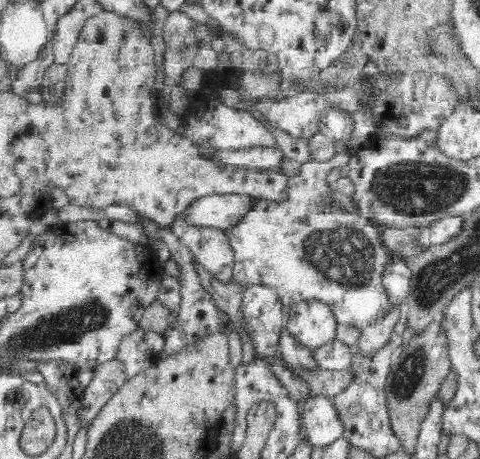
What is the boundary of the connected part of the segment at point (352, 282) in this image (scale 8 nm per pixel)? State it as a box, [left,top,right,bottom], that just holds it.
[224,152,396,331]

